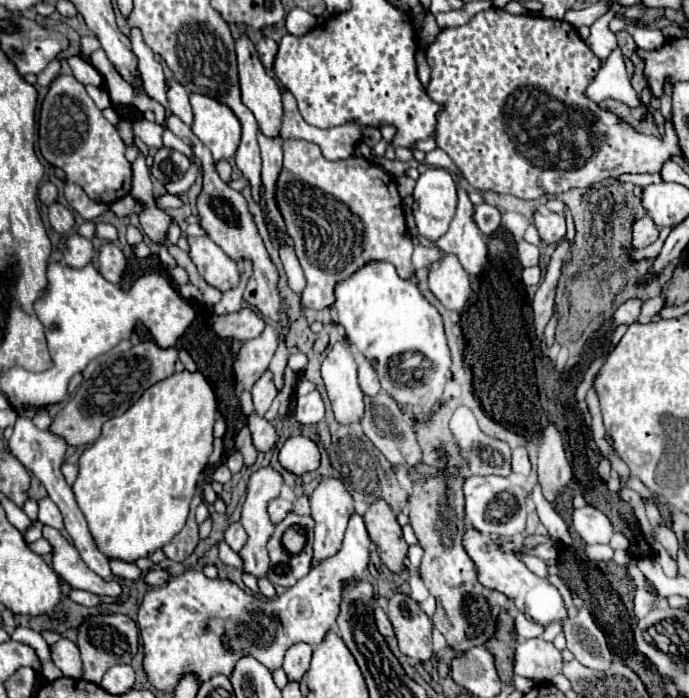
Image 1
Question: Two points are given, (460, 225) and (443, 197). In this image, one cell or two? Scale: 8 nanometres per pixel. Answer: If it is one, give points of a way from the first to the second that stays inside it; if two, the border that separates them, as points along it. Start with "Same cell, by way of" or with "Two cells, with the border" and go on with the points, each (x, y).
Two cells, with the border (437, 240), (447, 233), (451, 220), (455, 217), (458, 204), (458, 188)

